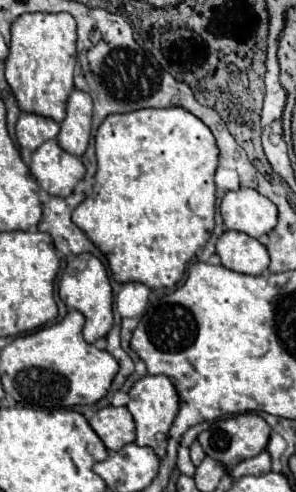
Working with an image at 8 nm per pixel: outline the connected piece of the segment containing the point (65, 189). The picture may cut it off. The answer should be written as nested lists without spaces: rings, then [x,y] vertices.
[[[55,139],[45,141],[33,153],[29,169],[37,183],[49,195],[57,197],[67,197],[69,193],[73,193],[75,185],[85,175],[85,165],[81,163],[81,159],[63,151]]]

